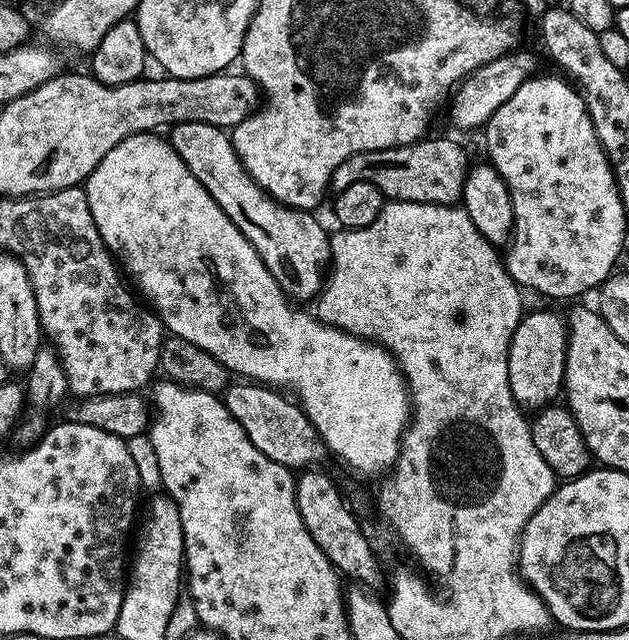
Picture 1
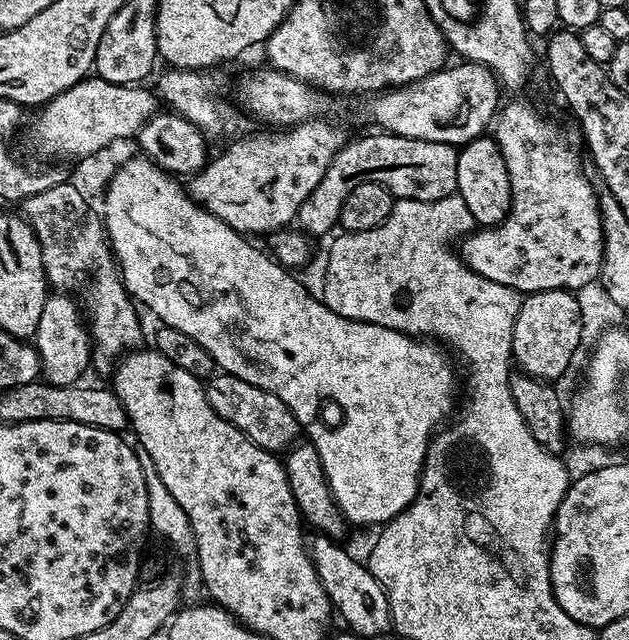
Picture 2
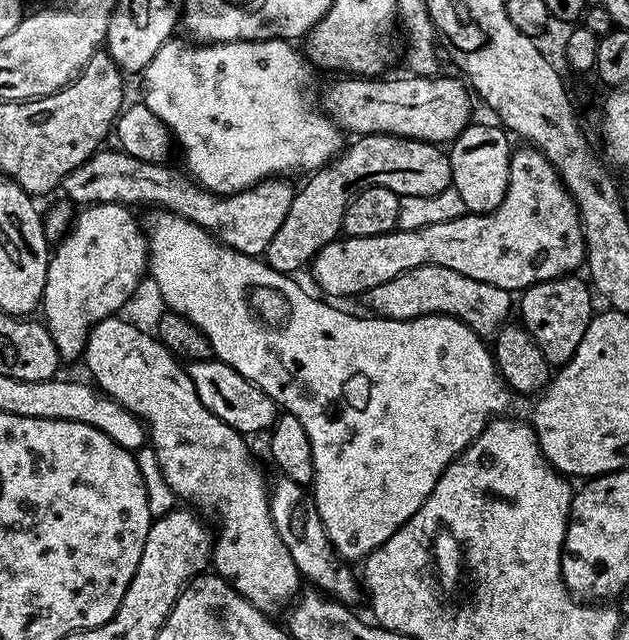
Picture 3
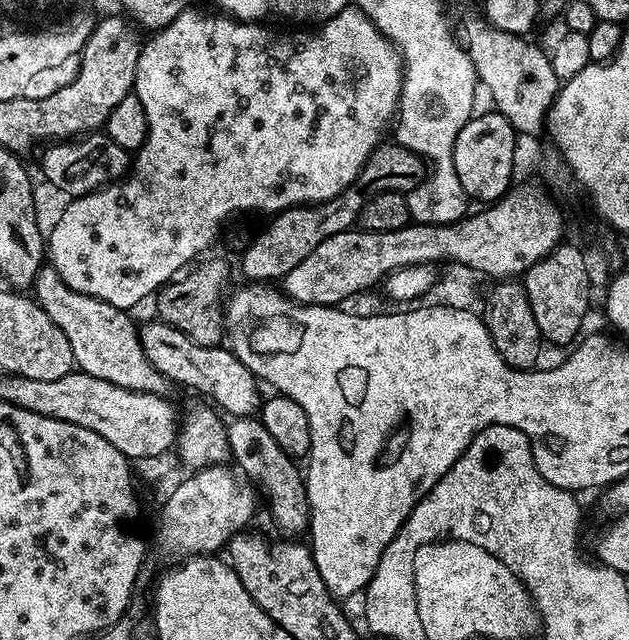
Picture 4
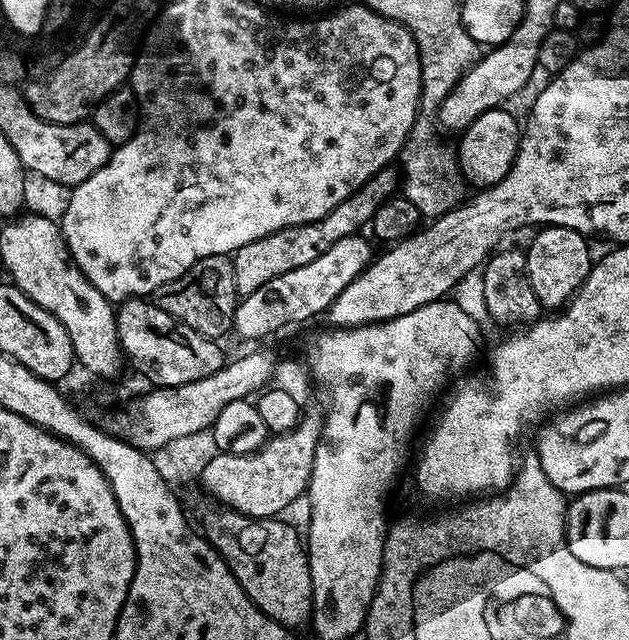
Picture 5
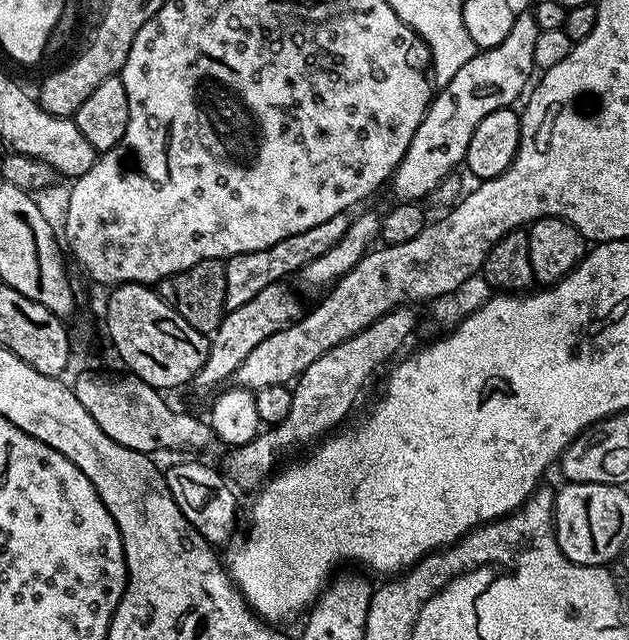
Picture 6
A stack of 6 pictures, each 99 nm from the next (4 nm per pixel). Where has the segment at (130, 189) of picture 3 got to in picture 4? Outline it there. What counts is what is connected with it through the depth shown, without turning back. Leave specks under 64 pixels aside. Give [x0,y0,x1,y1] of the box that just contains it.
[40,130,130,198]

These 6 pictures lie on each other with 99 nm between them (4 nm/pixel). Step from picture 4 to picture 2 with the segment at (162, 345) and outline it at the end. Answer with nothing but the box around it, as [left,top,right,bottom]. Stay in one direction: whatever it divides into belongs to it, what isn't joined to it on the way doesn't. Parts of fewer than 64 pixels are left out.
[206,374,302,454]

